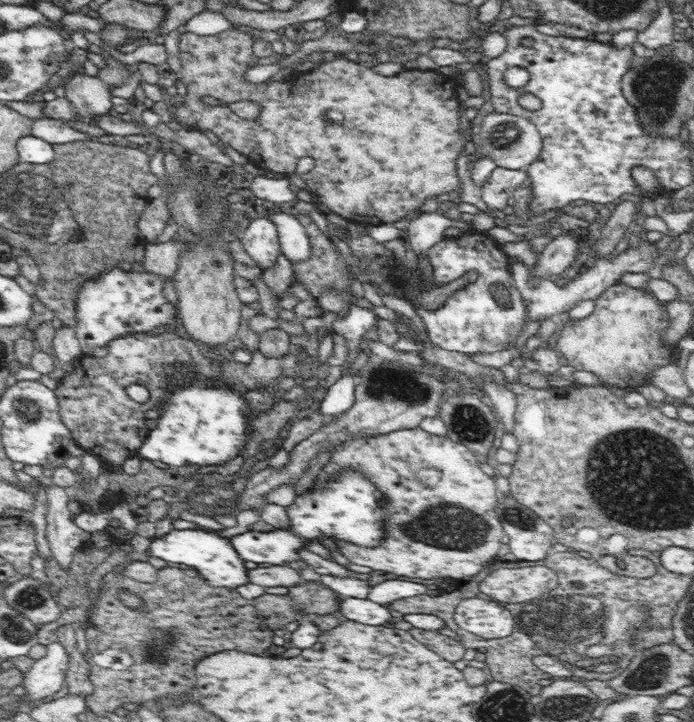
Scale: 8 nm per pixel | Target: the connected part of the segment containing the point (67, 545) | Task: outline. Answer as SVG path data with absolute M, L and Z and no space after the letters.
M15 471L15 475L26 486L32 484L46 490L48 510L45 537L52 556L61 568L67 570L73 564L78 548L91 537L89 532L74 523L74 515L68 509L70 495L61 486L45 486L40 479L32 478L23 471Z

